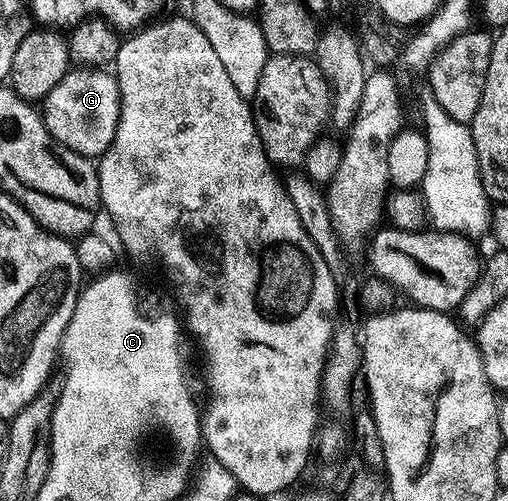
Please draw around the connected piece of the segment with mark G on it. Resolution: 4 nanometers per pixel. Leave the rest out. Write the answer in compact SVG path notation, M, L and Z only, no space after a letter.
M95 70L92 76L73 76L69 84L63 81L58 83L61 88L54 86L57 92L50 90L48 96L44 97L45 112L43 108L43 119L45 127L52 139L61 144L66 144L66 149L72 150L86 158L97 158L108 151L109 146L105 140L112 144L113 139L109 137L109 132L116 134L117 125L113 123L113 86L109 84L109 78L105 80L109 72L105 70Z

